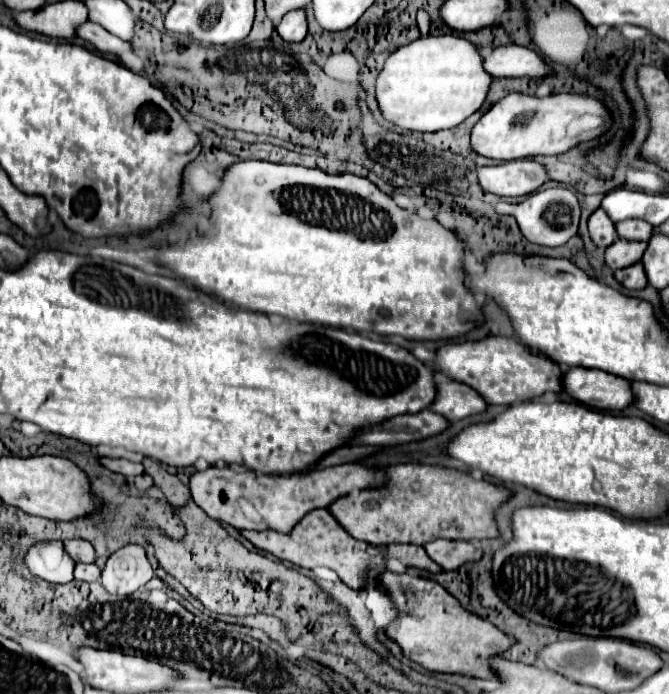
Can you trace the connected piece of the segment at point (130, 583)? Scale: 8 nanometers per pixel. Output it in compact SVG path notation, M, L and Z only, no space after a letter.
M130 543L110 555L102 571L100 583L108 593L130 595L154 577L154 569L142 545Z

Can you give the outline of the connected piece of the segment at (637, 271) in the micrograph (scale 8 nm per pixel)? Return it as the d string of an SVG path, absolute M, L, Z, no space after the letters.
M634 263L630 267L624 267L624 269L618 269L616 271L616 279L630 291L636 291L636 289L644 289L648 285L648 279L646 279L646 271L644 271L644 265L642 263Z

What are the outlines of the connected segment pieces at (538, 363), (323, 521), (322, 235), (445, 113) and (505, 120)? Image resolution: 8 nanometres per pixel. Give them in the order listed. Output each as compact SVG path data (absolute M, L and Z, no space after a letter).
M488 337L482 341L448 343L438 349L436 365L448 377L476 389L490 405L512 405L516 401L526 403L530 399L542 397L546 391L562 391L562 369L558 367L558 363L552 363L550 357L524 347L516 339Z
M316 509L310 511L294 529L290 535L278 533L278 531L242 531L242 535L252 541L256 547L272 553L274 557L282 561L290 561L302 569L316 569L316 567L328 567L338 573L342 583L346 583L350 589L366 589L368 585L374 585L378 591L384 593L384 587L378 579L378 569L386 565L388 559L400 559L406 567L418 567L426 569L430 573L442 573L444 569L436 565L424 551L424 547L418 545L390 545L390 547L378 547L370 543L362 543L346 533L346 529L330 515L328 509Z
M248 161L248 163L236 163L222 175L222 187L218 193L210 197L214 225L210 233L202 233L198 237L190 237L186 241L186 247L180 249L176 245L158 249L158 261L174 271L176 275L182 275L190 279L200 291L222 297L224 301L234 301L238 307L264 313L264 315L282 315L294 321L304 323L320 323L340 329L352 329L358 333L380 333L380 335L400 335L404 339L416 339L416 341L442 341L442 339L456 339L460 335L466 335L474 327L484 323L484 313L478 301L474 299L474 293L464 285L464 241L456 231L444 229L434 219L422 219L416 213L410 213L394 203L394 199L386 193L382 193L372 181L358 175L328 175L320 169L306 169L300 165L278 165L268 161Z
M456 35L420 37L394 51L376 83L382 115L410 131L452 129L476 113L490 91L492 75L482 67L482 49Z
M510 93L500 99L472 129L472 149L484 157L514 161L538 155L562 155L580 143L600 137L610 125L606 105L590 95L556 93L548 97L532 97Z

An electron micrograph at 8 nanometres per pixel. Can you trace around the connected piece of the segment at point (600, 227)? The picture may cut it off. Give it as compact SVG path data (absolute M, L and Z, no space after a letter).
M600 207L596 209L590 219L588 219L588 229L590 229L590 237L598 247L608 247L616 241L616 225L614 221L608 217L608 213Z

